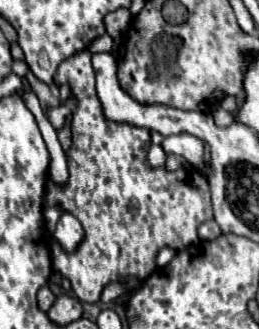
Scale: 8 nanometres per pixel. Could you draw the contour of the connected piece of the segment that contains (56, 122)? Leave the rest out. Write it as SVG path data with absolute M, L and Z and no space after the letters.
M71 97L67 103L63 103L61 107L55 107L55 109L47 109L45 111L45 115L47 115L47 119L51 121L51 125L59 131L59 129L63 129L63 125L65 125L65 117L71 113L71 109L75 107L75 99Z

